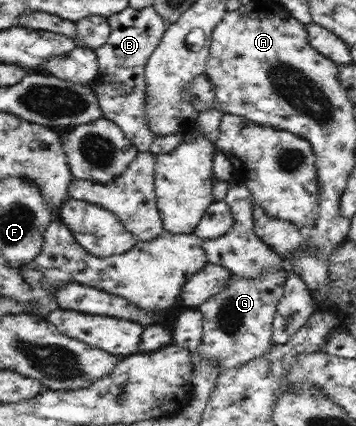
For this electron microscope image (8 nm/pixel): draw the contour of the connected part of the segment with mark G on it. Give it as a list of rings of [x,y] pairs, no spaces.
[[[272,265],[255,277],[232,275],[222,289],[193,309],[202,314],[203,344],[201,352],[221,364],[220,370],[240,366],[258,358],[272,346],[271,329],[275,308],[285,292],[290,268]]]

